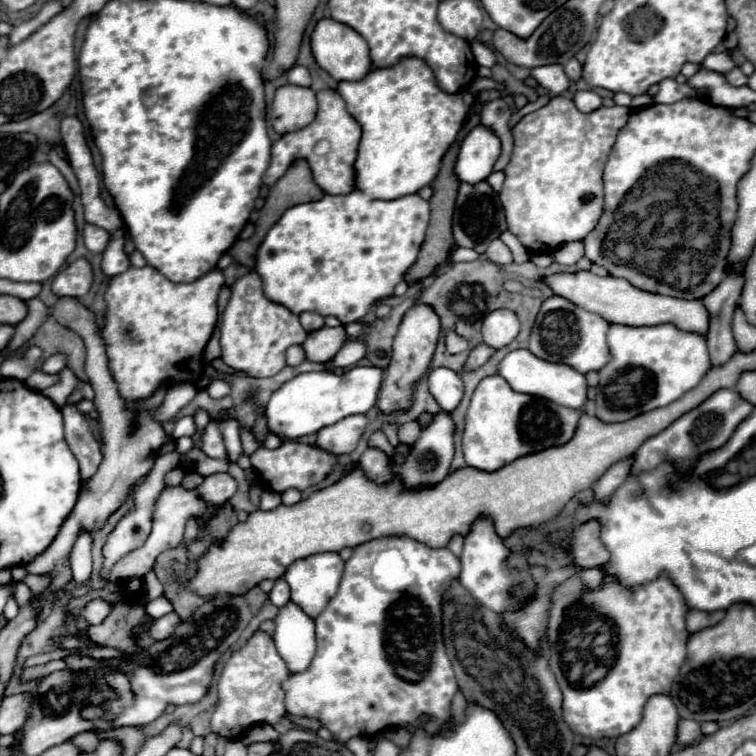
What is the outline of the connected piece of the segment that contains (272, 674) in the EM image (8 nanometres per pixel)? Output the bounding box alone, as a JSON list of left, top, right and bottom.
[211,632,291,738]

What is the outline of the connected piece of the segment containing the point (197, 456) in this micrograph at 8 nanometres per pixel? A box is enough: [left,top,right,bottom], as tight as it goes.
[179,446,229,476]

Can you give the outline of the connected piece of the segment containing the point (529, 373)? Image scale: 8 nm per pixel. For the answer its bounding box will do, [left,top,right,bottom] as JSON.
[497,348,587,408]

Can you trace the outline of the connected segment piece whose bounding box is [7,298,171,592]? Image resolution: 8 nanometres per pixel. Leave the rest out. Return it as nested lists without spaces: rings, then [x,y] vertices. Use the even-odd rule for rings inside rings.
[[[33,298],[27,302],[29,306],[29,314],[27,318],[15,328],[15,338],[11,338],[11,342],[7,344],[9,352],[15,352],[17,348],[21,348],[33,334],[35,330],[49,318],[53,316],[59,324],[75,330],[77,334],[81,334],[81,338],[87,344],[87,360],[85,360],[85,374],[89,378],[89,384],[95,390],[95,398],[93,398],[93,406],[99,414],[97,424],[101,428],[101,452],[103,452],[103,462],[99,464],[99,470],[83,482],[81,486],[81,494],[79,500],[75,504],[75,508],[71,510],[71,514],[67,516],[67,520],[63,522],[59,534],[55,536],[55,540],[51,542],[51,546],[39,554],[35,560],[25,564],[25,570],[31,574],[39,574],[39,576],[49,576],[51,584],[49,590],[61,592],[65,588],[67,582],[73,580],[71,574],[71,566],[67,566],[67,554],[71,552],[71,546],[75,544],[75,538],[79,536],[79,530],[87,530],[87,532],[97,532],[105,526],[107,518],[119,510],[127,498],[127,494],[133,490],[135,482],[141,480],[143,476],[147,476],[157,460],[157,452],[161,446],[165,446],[171,438],[169,434],[161,428],[161,424],[157,424],[151,416],[155,412],[155,408],[163,402],[165,396],[165,388],[159,388],[157,394],[139,404],[137,412],[129,412],[125,410],[125,402],[117,392],[117,384],[109,374],[109,366],[107,366],[107,356],[105,356],[105,344],[103,338],[99,334],[99,328],[95,324],[93,314],[77,300],[77,298],[59,298],[53,306],[45,306],[39,298]]]

